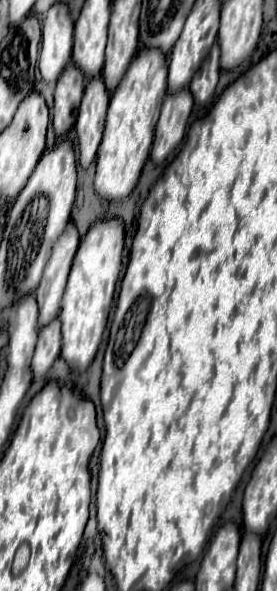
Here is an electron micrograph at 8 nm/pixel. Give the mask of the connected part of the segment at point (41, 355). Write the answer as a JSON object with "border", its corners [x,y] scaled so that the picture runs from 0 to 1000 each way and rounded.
{"border":[[[199,540],[184,550],[141,560],[141,577],[119,604],[119,638],[162,641],[162,635],[213,607],[213,601],[220,601],[220,547],[213,540]]]}

